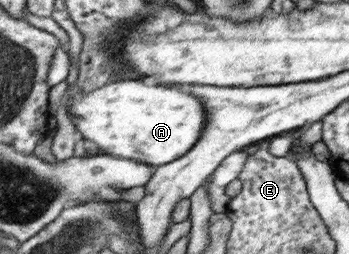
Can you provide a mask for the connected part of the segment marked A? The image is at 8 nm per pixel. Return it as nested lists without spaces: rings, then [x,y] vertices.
[[[111,81],[91,93],[78,93],[71,105],[73,124],[83,139],[94,141],[99,151],[114,157],[135,159],[147,165],[164,166],[183,158],[199,141],[205,125],[203,103],[187,91],[171,89],[165,85],[145,85],[141,81]]]

